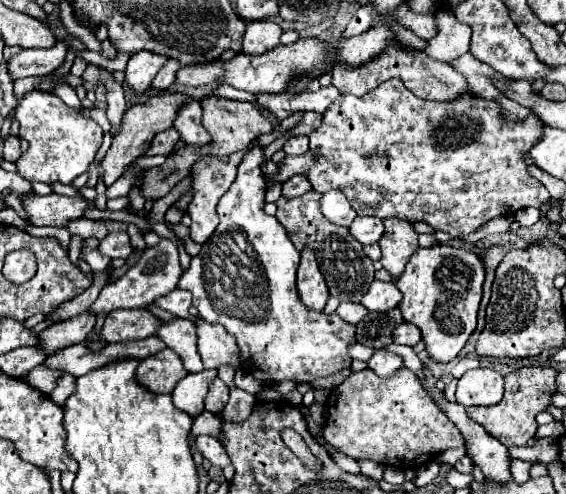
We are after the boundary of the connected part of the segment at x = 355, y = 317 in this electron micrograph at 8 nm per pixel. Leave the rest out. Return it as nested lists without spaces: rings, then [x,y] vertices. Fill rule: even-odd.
[[[341,301],[336,312],[340,318],[344,318],[346,322],[352,322],[352,324],[358,324],[368,314],[368,310],[364,310],[362,304],[354,304],[354,302],[348,301]]]

